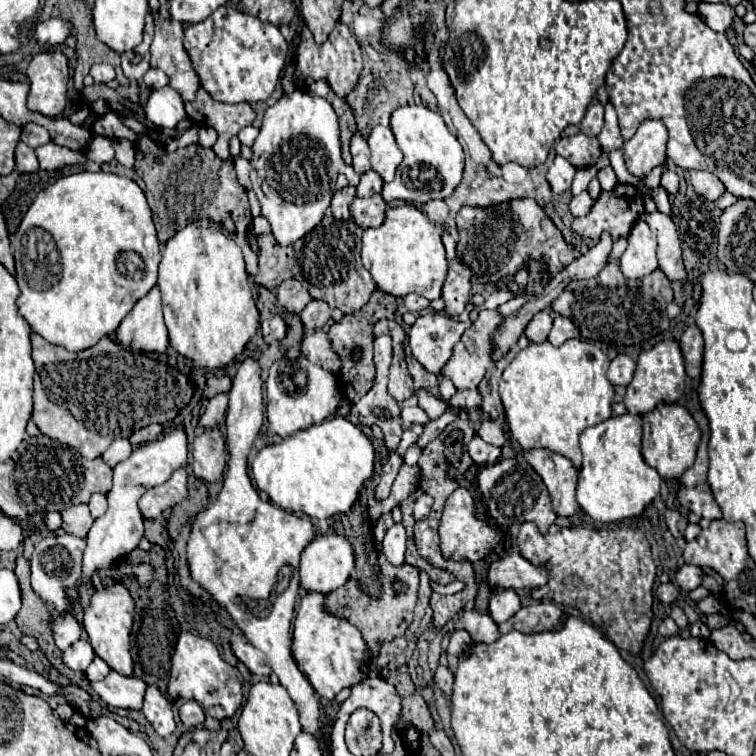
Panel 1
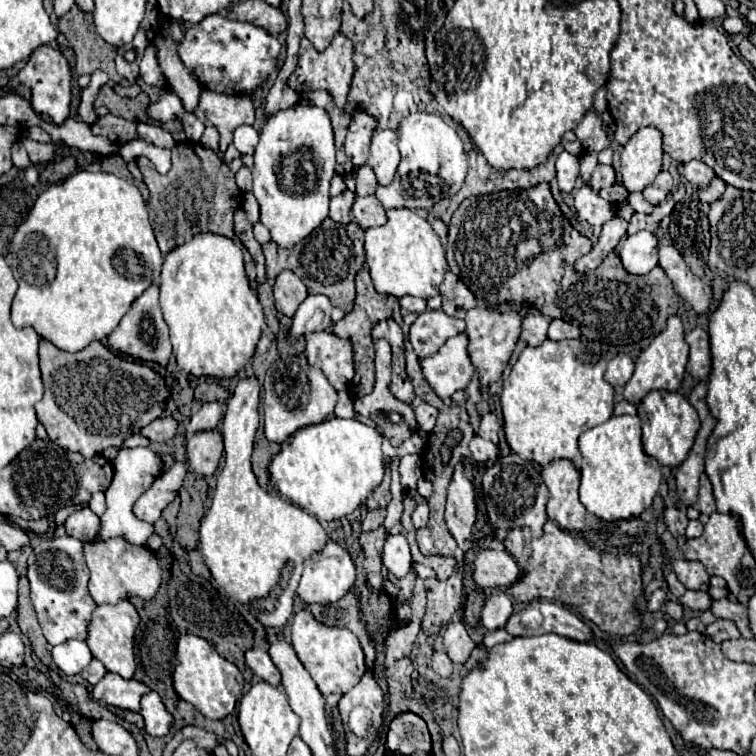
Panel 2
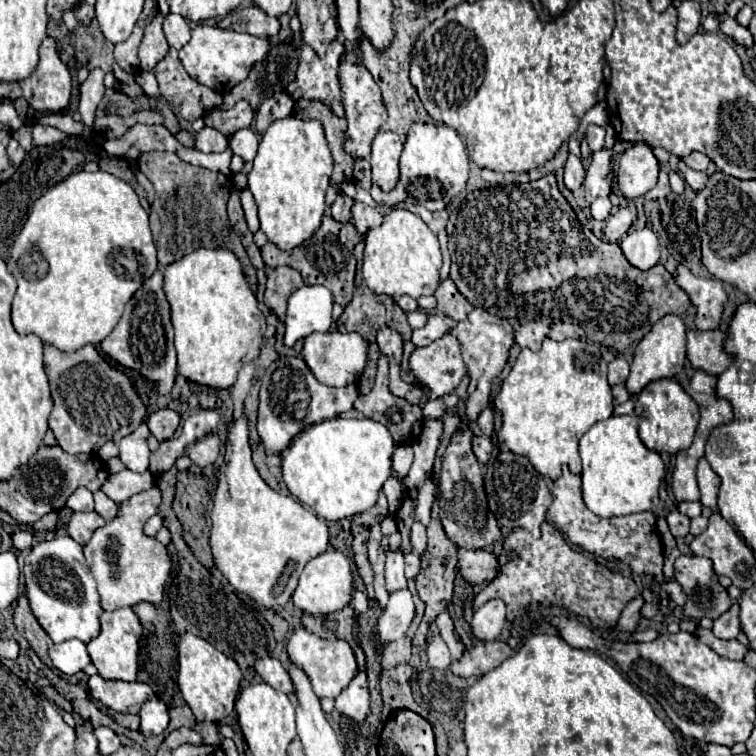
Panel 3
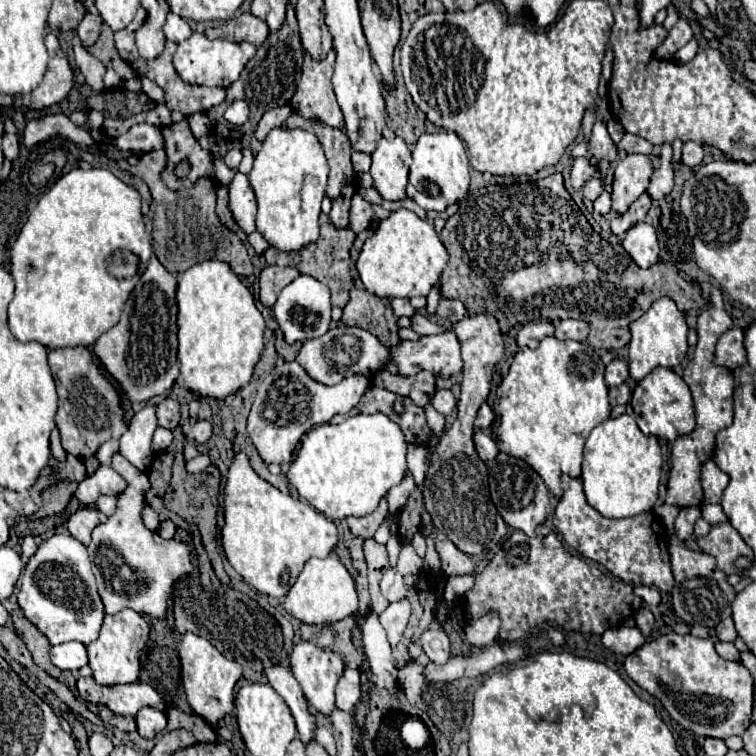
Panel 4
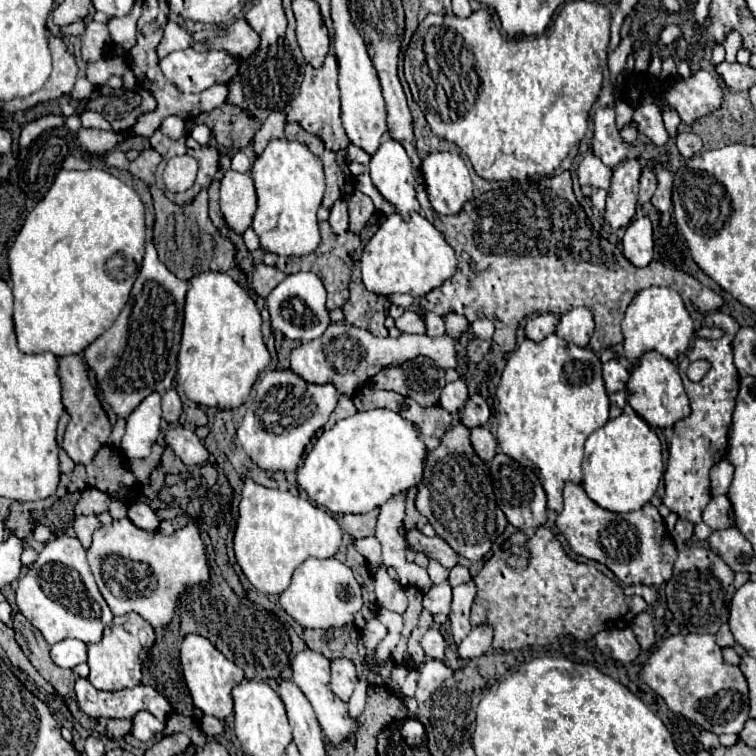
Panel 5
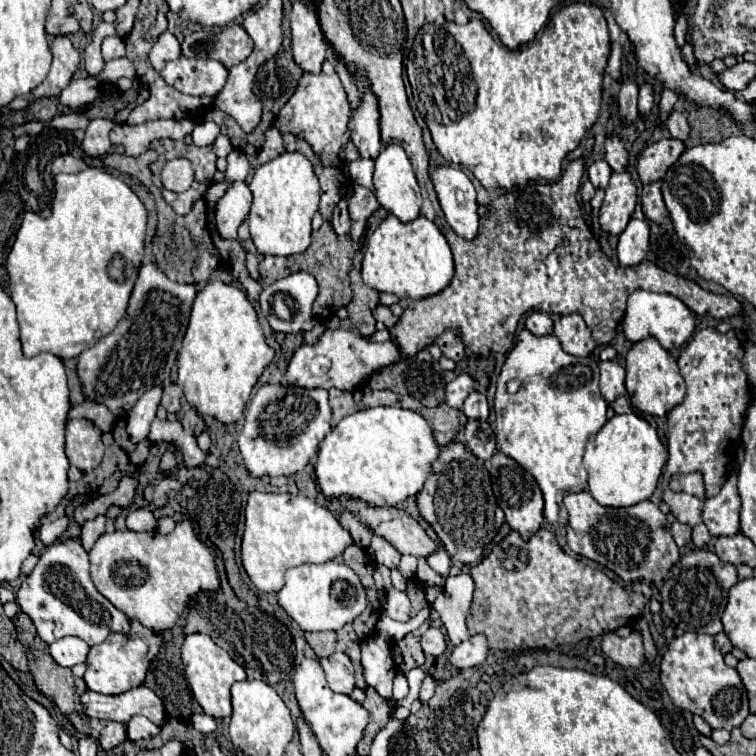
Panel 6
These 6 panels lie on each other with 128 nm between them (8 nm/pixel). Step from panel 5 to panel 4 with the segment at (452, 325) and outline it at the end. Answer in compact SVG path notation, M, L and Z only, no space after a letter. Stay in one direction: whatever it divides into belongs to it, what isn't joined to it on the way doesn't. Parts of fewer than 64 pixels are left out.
M442 298L440 304L438 304L436 316L446 318L446 320L450 320L452 324L456 324L456 322L464 320L464 318L468 316L468 312L466 312L466 308L464 308L464 304L462 304L460 300L448 300L448 298Z

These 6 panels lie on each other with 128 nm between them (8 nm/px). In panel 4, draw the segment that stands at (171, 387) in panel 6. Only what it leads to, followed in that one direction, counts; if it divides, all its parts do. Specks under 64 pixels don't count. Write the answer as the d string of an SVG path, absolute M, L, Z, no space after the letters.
M164 398L158 404L158 426L164 426L168 430L174 430L180 422L180 404L172 398Z

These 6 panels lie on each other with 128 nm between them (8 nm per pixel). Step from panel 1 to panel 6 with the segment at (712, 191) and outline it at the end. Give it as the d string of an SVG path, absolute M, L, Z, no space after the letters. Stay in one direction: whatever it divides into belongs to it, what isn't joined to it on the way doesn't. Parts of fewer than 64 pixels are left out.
M672 112L668 116L668 120L666 120L666 128L670 130L670 134L674 138L678 138L682 142L686 142L688 136L690 136L690 128L688 128L688 122L686 122L686 118L684 118L682 112Z

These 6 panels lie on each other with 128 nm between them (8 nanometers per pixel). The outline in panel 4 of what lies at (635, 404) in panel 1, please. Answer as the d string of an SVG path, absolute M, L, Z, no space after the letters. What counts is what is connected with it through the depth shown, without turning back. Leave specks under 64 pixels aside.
M664 296L660 300L654 300L654 304L648 308L648 312L644 312L644 316L640 316L638 320L634 320L630 324L630 334L632 334L632 340L628 344L628 366L630 366L630 378L634 382L640 382L656 366L674 370L686 358L688 324L686 324L684 314L676 308L672 298Z

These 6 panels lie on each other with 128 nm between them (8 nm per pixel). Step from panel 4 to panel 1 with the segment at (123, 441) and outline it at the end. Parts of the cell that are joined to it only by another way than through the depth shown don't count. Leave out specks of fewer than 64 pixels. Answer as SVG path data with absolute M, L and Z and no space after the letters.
M184 430L166 432L166 436L160 436L154 442L148 442L144 446L138 446L132 456L120 464L114 466L114 486L108 492L108 512L94 520L88 536L86 536L86 550L84 550L84 570L80 578L80 586L90 584L92 574L100 566L110 566L116 560L122 558L122 554L130 554L138 548L138 542L144 536L144 520L138 510L140 496L162 482L168 480L168 476L180 468L186 466L188 460L188 438Z

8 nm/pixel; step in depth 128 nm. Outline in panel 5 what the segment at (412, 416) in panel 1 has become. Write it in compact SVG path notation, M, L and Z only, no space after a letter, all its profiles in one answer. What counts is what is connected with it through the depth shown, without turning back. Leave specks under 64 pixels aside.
M458 378L456 382L448 382L442 390L440 396L440 406L446 408L452 416L458 414L458 410L464 406L464 402L468 400L468 388L466 382L462 378Z

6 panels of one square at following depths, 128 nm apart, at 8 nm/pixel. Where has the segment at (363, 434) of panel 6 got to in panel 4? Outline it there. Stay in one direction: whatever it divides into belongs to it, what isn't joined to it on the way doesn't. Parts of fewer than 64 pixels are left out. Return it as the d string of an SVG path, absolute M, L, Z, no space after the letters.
M382 412L376 414L356 414L346 418L340 424L320 424L308 430L302 436L300 450L290 464L288 482L298 490L298 494L308 500L318 512L326 514L332 520L342 520L348 516L368 516L378 508L378 502L386 496L386 492L400 484L406 476L406 448L408 442L400 426Z

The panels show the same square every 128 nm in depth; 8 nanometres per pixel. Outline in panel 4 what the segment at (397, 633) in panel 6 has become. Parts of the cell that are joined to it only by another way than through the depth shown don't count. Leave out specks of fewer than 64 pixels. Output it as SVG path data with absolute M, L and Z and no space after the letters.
M368 614L362 624L362 642L364 654L370 664L370 680L378 688L392 688L398 680L398 668L392 662L390 644L386 640L386 632L378 622L378 614Z

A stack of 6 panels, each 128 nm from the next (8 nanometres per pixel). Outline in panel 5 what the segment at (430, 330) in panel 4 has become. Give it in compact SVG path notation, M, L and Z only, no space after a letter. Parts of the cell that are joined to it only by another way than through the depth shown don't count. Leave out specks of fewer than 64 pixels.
M406 310L400 318L396 318L394 324L404 334L424 334L426 332L422 316L416 314L416 312L412 312L412 310Z

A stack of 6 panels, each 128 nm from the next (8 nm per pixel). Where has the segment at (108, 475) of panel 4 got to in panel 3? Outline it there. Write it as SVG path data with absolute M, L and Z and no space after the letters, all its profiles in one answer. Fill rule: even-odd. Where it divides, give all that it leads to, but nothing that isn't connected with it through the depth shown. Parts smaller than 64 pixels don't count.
M122 470L118 474L108 476L108 480L104 482L102 492L106 496L110 496L116 504L120 504L122 500L130 498L132 494L138 494L138 492L148 490L152 486L154 486L154 476L150 472L136 474L132 470ZM76 488L76 492L72 492L72 496L68 498L66 506L70 510L80 510L80 512L86 512L86 510L94 510L94 500L92 500L92 492L88 492L88 488Z

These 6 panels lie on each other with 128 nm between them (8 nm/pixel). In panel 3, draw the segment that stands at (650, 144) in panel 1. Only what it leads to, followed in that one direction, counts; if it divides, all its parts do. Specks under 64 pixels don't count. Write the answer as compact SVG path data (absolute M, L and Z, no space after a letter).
M646 142L634 144L630 150L626 150L620 156L618 162L616 182L620 194L628 200L644 196L648 190L656 186L658 170L660 166L656 156L652 154L652 146L648 146Z

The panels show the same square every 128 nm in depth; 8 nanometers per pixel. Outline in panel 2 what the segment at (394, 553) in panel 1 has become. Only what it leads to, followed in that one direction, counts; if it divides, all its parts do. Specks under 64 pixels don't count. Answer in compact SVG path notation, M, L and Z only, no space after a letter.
M390 534L388 536L388 540L384 544L382 562L390 570L390 574L394 574L396 578L406 576L410 572L412 558L410 558L410 548L408 548L408 542L406 542L404 534L396 534L396 536Z

